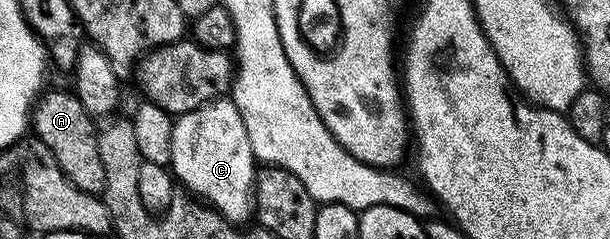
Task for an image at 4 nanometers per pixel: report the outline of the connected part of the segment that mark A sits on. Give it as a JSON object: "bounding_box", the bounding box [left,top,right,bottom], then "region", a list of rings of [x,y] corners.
{"bounding_box":[30,90,106,195],"region":[[[52,90],[46,94],[35,103],[30,114],[30,126],[33,131],[36,129],[36,134],[40,137],[39,145],[56,159],[61,172],[78,189],[87,194],[103,195],[106,172],[102,168],[96,143],[98,130],[95,125],[92,127],[93,115],[88,113],[75,93],[68,91],[67,94],[64,90]]]}

